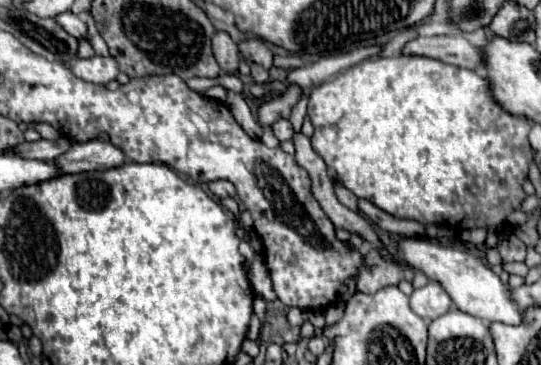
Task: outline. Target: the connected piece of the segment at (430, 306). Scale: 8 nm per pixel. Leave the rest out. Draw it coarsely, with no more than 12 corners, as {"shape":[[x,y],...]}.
{"shape":[[440,282],[414,290],[410,306],[430,322],[446,314],[452,300]]}

